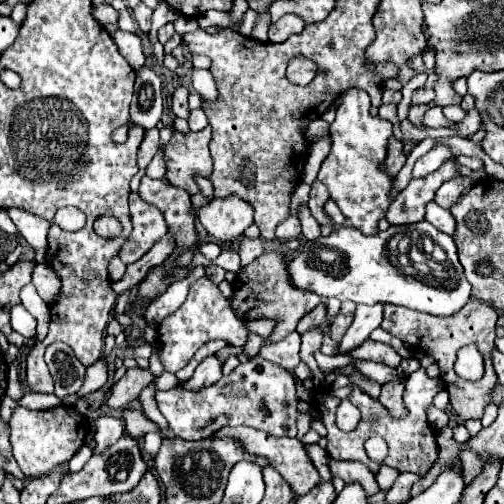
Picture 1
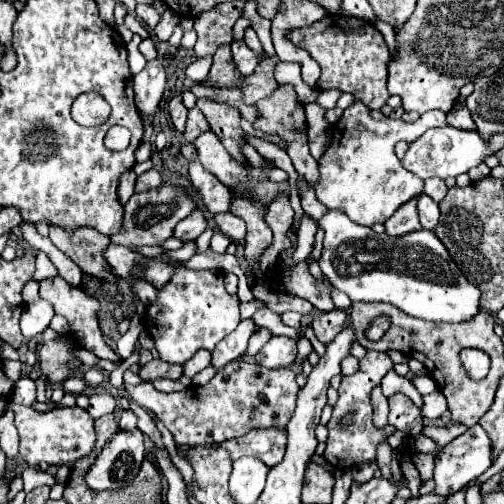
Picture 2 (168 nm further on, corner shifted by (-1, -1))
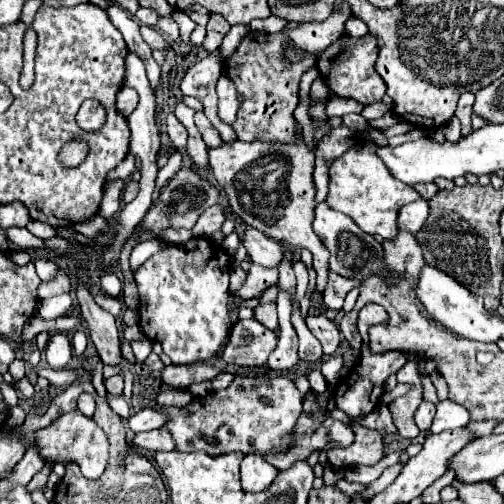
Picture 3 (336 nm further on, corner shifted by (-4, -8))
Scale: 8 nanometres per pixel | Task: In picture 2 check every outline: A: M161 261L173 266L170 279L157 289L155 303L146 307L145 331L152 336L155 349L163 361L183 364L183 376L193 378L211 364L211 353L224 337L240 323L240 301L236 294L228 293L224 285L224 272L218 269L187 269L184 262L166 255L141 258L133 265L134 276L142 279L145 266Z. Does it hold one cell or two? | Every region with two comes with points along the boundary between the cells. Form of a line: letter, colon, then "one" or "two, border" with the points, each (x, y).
A: two, border (210, 353), (200, 349), (182, 363)

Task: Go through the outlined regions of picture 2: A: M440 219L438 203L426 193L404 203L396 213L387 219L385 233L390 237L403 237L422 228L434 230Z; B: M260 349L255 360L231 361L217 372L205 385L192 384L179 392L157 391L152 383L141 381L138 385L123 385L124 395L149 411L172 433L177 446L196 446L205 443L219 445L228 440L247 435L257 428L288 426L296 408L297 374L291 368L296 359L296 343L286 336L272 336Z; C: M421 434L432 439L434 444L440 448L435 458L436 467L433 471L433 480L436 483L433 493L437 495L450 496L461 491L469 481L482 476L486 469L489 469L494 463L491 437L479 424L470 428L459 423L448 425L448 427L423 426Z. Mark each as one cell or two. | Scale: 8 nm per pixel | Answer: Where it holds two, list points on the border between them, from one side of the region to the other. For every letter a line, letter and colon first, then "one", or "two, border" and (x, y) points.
A: two, border (417, 198), (415, 204), (416, 215), (423, 227)
B: two, border (255, 361), (268, 368), (290, 368)
C: two, border (467, 429), (453, 439), (440, 449)

